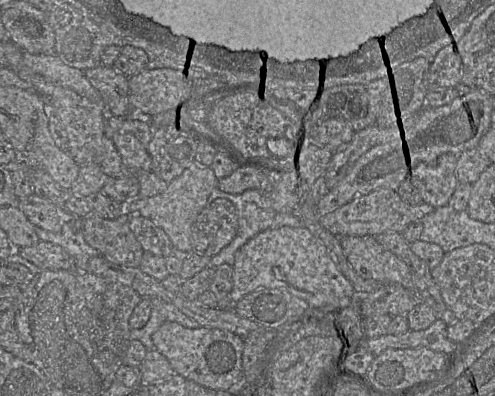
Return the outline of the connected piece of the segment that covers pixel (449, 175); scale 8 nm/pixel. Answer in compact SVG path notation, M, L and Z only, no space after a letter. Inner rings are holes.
M444 154L432 164L411 173L409 178L424 203L433 208L448 204L458 182L455 177L457 155Z

